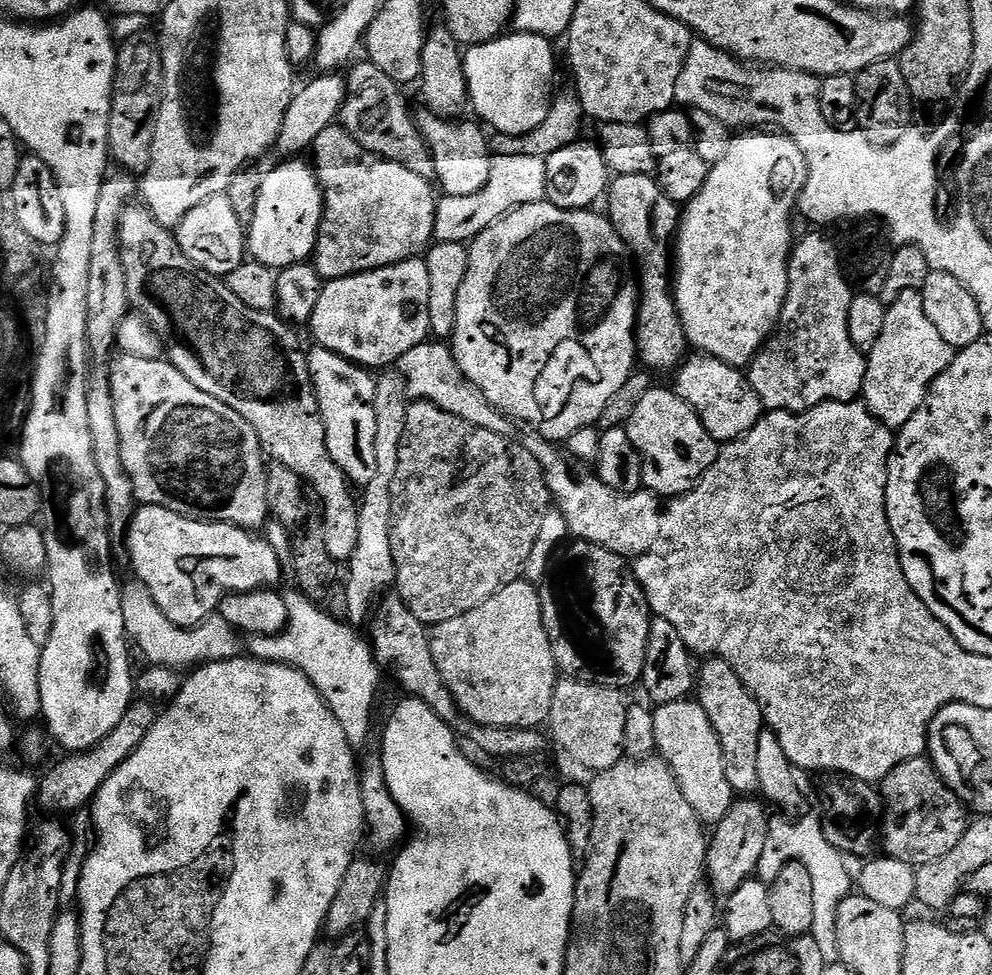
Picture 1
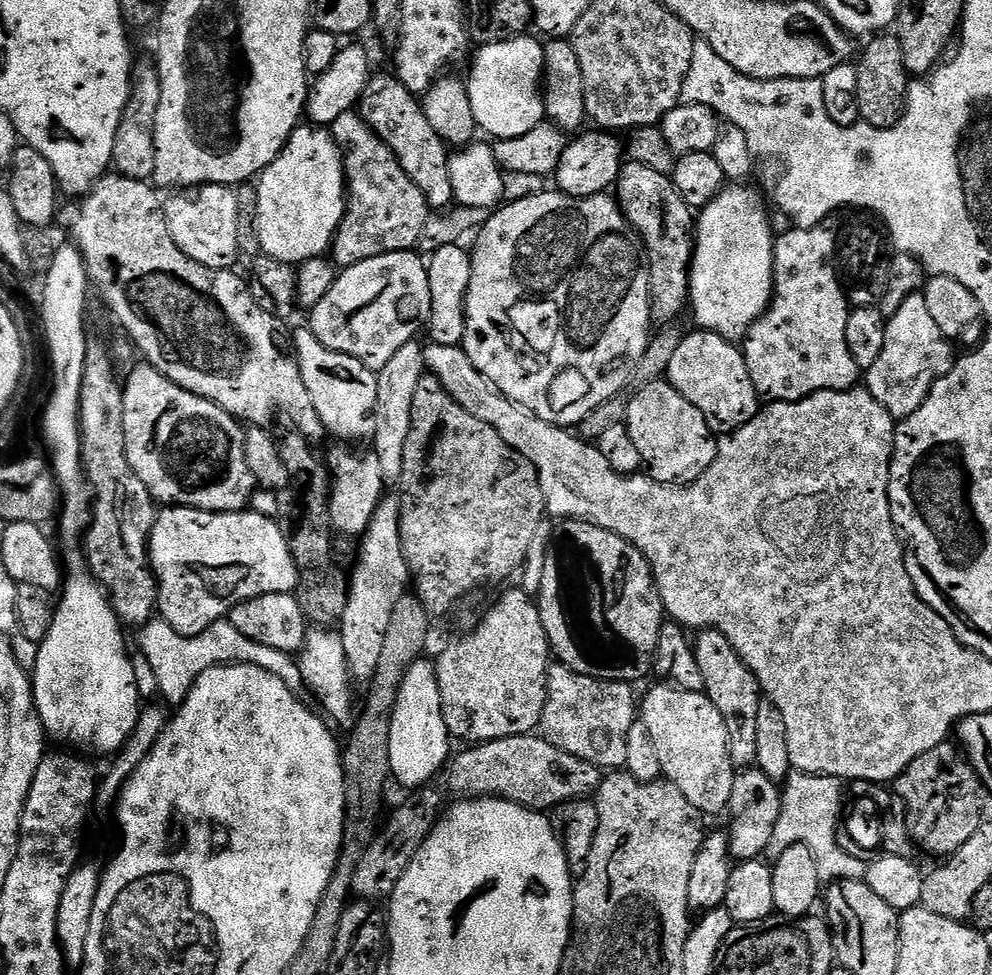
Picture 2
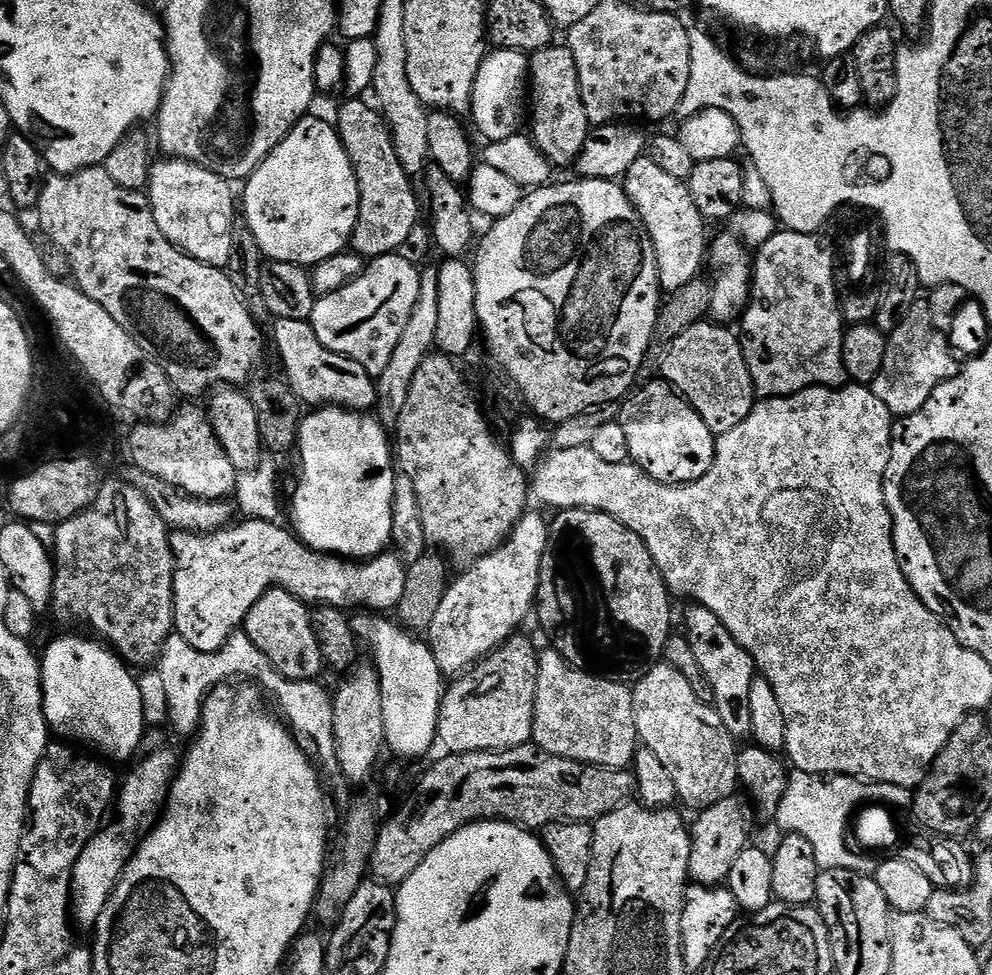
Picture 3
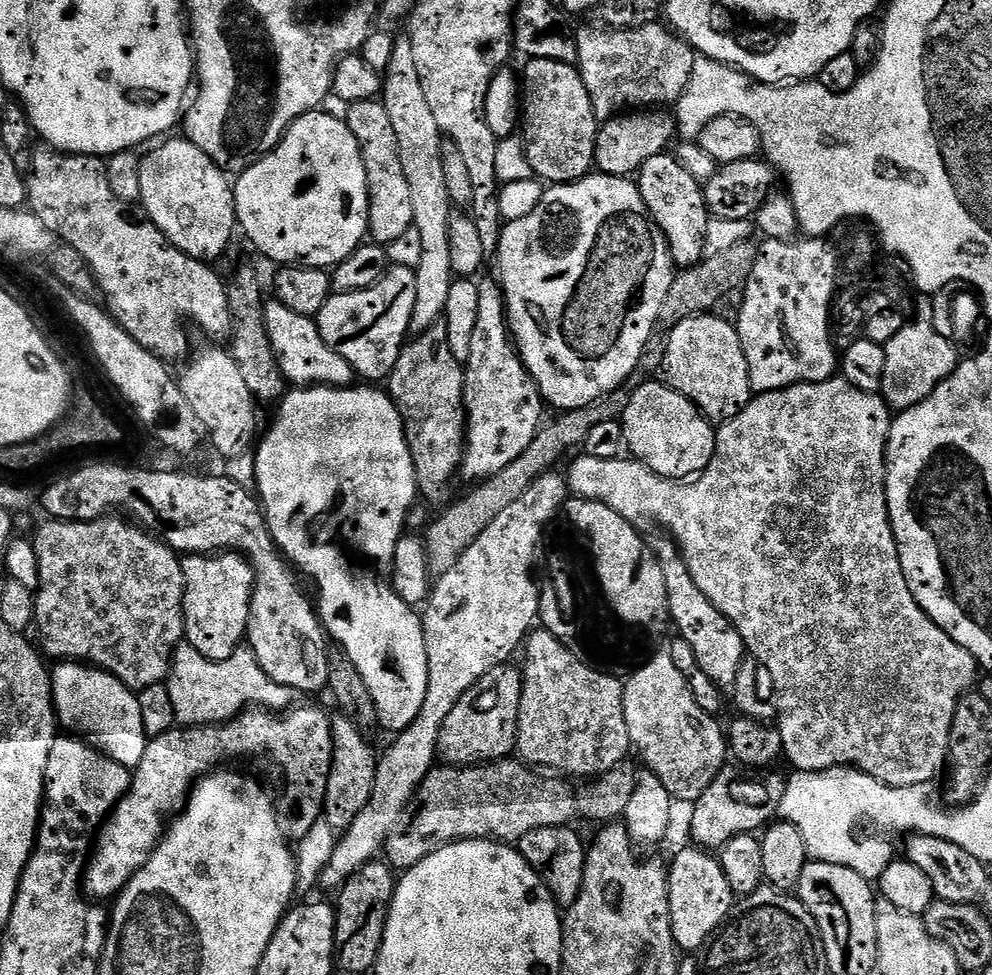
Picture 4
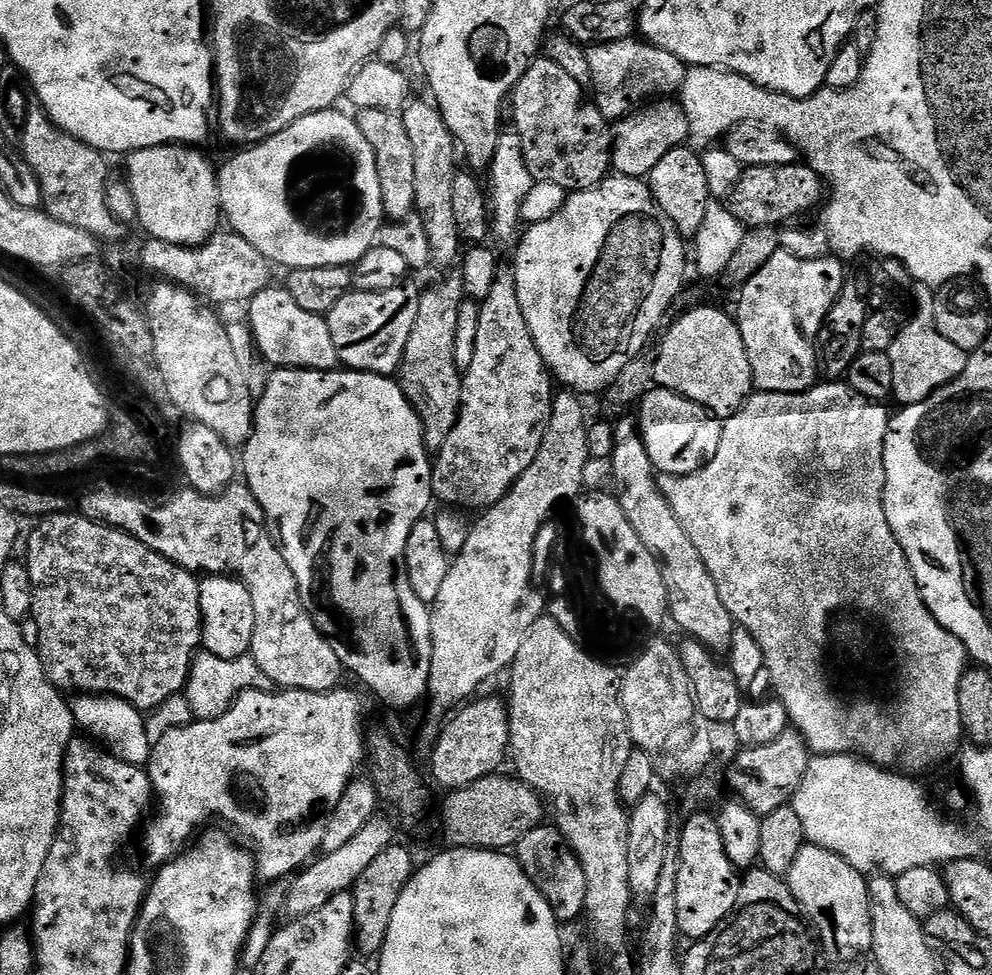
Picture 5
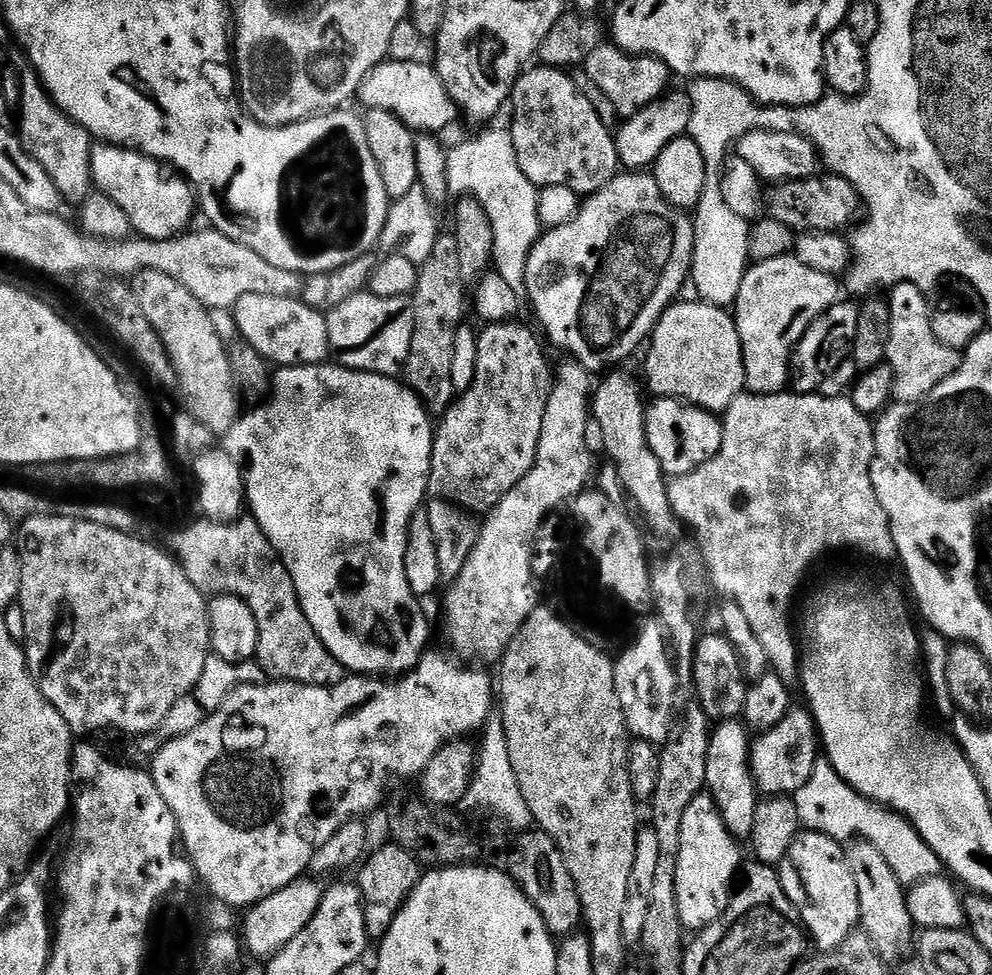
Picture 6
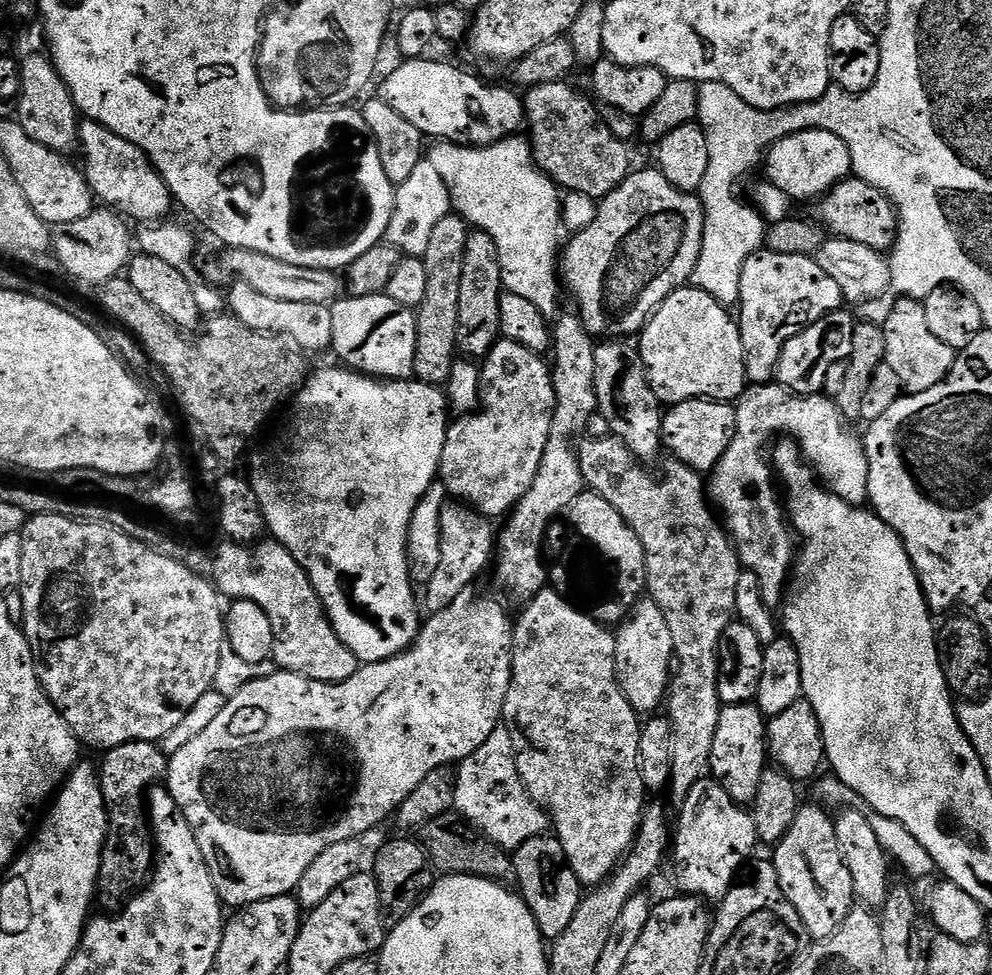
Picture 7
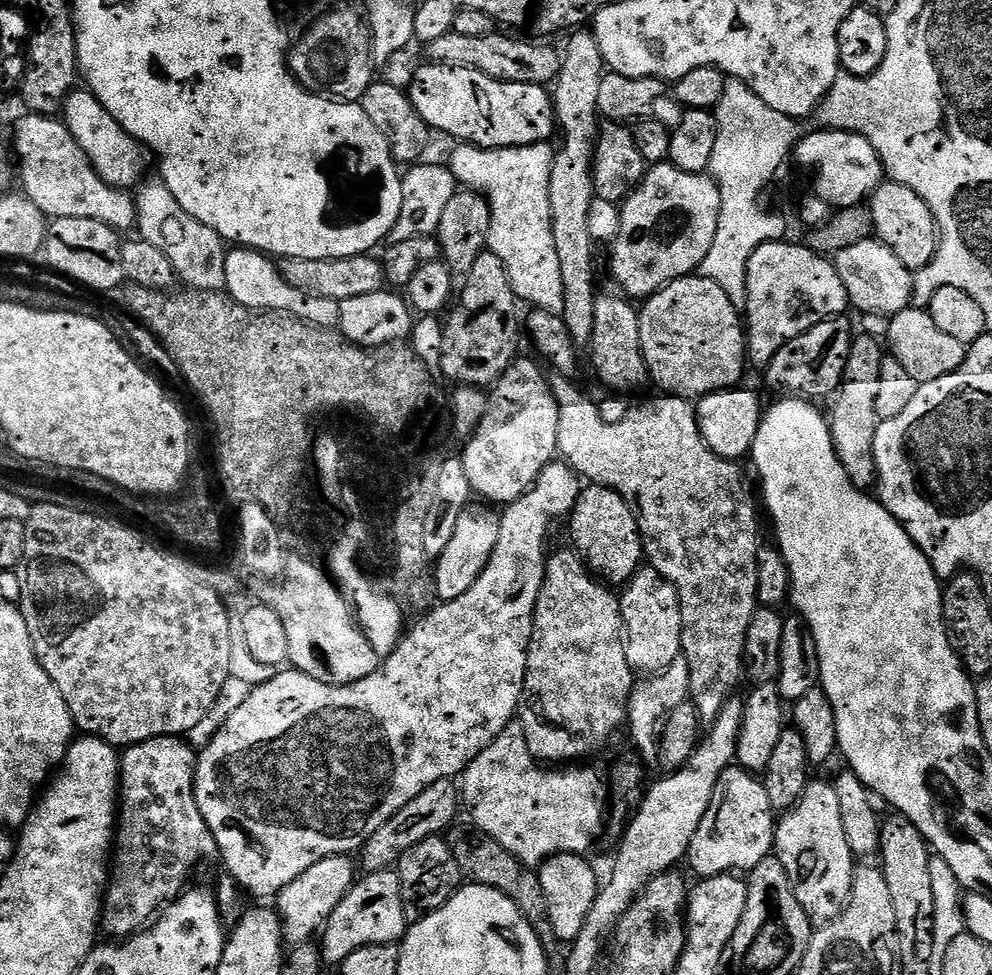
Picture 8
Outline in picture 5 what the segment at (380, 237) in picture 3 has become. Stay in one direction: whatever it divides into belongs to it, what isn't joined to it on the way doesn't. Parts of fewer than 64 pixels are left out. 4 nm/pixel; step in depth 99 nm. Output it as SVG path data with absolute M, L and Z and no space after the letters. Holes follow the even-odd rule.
M362 109L354 116L358 130L370 142L376 163L377 186L381 190L381 206L389 221L407 220L416 207L414 198L414 160L410 150L410 138L406 135L403 119L397 113L382 109Z

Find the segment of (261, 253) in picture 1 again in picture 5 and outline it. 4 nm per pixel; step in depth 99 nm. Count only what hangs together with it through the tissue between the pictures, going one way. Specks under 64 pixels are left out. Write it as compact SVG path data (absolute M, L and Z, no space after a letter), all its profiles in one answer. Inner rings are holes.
M329 110L326 112L315 112L306 118L298 118L285 132L274 134L268 140L263 140L261 144L254 144L245 147L237 154L233 160L228 160L218 168L217 188L220 191L220 211L223 219L228 219L227 227L236 232L254 250L261 252L265 258L273 265L285 264L285 269L306 267L342 267L353 266L373 248L377 243L382 225L386 217L384 208L381 206L381 190L377 186L376 163L373 160L373 151L370 150L370 142L366 142L366 136L362 130L358 130L355 119L351 115L347 116L344 112Z

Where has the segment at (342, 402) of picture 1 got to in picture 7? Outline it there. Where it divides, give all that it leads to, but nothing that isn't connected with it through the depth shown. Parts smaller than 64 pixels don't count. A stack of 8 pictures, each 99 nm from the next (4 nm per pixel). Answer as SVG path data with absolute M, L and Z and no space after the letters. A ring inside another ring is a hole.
M243 282L233 283L227 289L226 299L227 311L250 330L275 334L277 337L287 338L289 341L292 339L297 344L293 345L305 353L324 351L327 353L331 349L334 322L332 321L331 307L327 303L314 304L303 298L293 298L291 300L270 298L266 294L258 294L254 290L254 286Z

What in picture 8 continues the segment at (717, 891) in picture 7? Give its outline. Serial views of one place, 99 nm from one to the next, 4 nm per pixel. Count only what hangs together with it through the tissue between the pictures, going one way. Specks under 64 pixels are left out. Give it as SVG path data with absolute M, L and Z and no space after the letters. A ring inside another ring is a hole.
M743 767L727 768L718 778L714 786L714 798L706 814L702 814L698 834L690 842L686 864L700 878L745 874L751 868L758 867L774 852L776 824L772 816L774 817L774 809L763 783L757 777L755 780Z

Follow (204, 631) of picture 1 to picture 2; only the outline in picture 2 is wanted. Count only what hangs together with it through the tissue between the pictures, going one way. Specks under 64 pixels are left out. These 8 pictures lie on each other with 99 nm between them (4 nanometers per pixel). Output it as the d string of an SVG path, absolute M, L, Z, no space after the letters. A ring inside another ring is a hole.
M153 618L139 629L138 635L140 652L133 651L130 658L141 699L153 699L150 697L158 690L164 695L162 700L165 705L179 706L188 697L201 674L222 664L253 664L282 678L282 682L286 682L292 692L300 694L305 691L300 665L289 653L262 646L246 638L246 634L238 634L238 630L234 630L234 626L226 618L214 622L214 626L197 636L178 634L166 621Z

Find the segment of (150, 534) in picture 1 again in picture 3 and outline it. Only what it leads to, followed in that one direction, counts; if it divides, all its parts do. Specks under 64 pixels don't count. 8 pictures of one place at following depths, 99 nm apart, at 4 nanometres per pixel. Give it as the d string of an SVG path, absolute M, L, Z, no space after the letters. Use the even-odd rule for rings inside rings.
M241 519L227 528L211 532L189 532L176 530L171 533L172 553L176 559L174 570L173 608L174 632L182 637L194 650L219 652L220 647L243 625L246 614L272 588L285 588L290 594L309 606L329 608L360 608L388 614L398 607L402 592L406 590L405 561L395 551L385 550L378 556L363 562L316 552L301 542L299 536L279 523Z

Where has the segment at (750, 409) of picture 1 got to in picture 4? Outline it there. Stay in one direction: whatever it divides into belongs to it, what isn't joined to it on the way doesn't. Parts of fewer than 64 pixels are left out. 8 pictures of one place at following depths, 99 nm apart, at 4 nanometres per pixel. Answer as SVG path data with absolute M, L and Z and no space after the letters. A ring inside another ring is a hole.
M717 314L691 316L674 326L667 333L668 349L664 352L663 383L682 394L713 425L719 426L730 422L750 403L754 395L750 386L750 370L746 366L746 354L742 354L742 342L736 333L735 323L723 320Z

